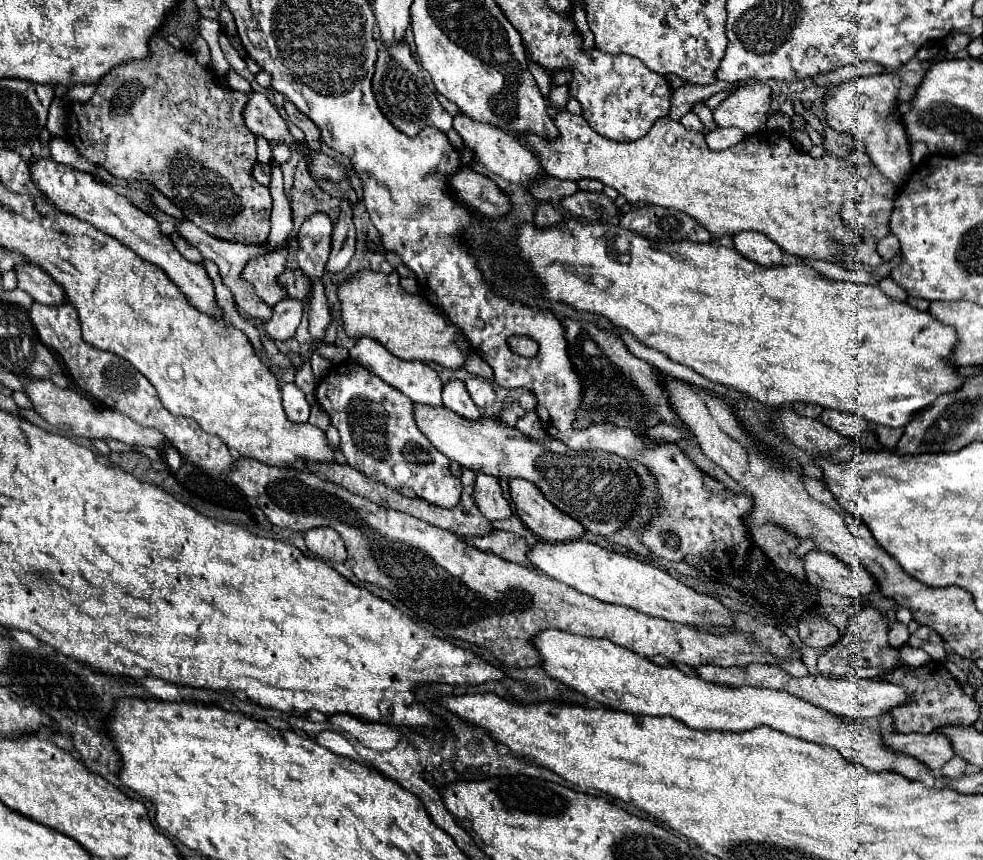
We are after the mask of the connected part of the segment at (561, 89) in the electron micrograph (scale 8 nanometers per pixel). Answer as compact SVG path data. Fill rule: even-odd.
M557 85L557 87L553 87L551 89L551 103L553 103L553 107L555 109L563 109L565 105L567 105L567 101L569 101L569 85Z

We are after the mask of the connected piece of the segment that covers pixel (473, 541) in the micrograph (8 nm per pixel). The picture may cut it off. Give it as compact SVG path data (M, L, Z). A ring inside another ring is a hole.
M491 531L489 535L483 537L463 537L463 543L467 543L469 547L475 547L479 551L485 553L493 553L499 555L507 561L513 563L521 563L523 567L533 567L529 563L529 559L525 557L529 545L527 541L517 535L517 533L509 533L509 531Z

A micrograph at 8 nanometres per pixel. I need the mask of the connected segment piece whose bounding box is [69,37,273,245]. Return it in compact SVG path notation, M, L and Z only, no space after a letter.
M153 37L149 41L149 57L139 59L139 61L127 61L117 65L113 71L109 71L97 85L95 95L87 103L73 103L71 115L69 115L69 139L75 145L77 153L87 159L89 163L107 169L113 177L117 179L127 179L127 181L151 181L169 201L173 201L191 223L201 227L205 233L219 237L219 239L229 239L229 241L239 241L245 245L255 245L255 243L265 243L269 235L269 223L271 223L271 207L273 199L269 195L269 189L259 185L253 175L251 167L257 161L257 147L255 147L255 135L245 127L243 121L243 107L245 107L247 95L241 91L233 91L227 87L221 87L215 79L215 73L211 67L203 67L195 61L195 57L189 51L181 51L171 47L163 37Z

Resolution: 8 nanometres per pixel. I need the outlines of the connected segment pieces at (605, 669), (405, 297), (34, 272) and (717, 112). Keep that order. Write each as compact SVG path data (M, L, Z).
M545 629L533 637L533 649L539 653L539 665L543 671L579 691L587 699L599 701L605 707L621 709L639 715L659 715L681 719L687 727L703 731L749 731L761 725L769 725L791 737L799 737L811 743L829 745L837 749L845 759L867 767L869 771L893 771L905 775L907 779L921 781L925 785L935 785L935 775L909 759L907 755L895 755L881 743L881 733L871 731L861 723L843 723L841 717L829 715L819 707L799 701L795 695L773 691L773 689L753 689L753 687L723 687L715 683L705 683L701 677L687 677L675 667L659 667L647 657L641 657L621 645L607 639L579 637L557 629Z
M361 269L339 285L337 299L341 303L341 319L347 337L375 339L399 359L435 361L443 367L457 369L465 363L465 357L471 351L465 335L449 323L439 307L433 307L421 295L409 295L401 289L397 273L385 275Z
M19 263L15 265L15 275L17 275L17 287L29 293L37 303L43 305L59 305L65 299L65 293L59 291L59 287L45 275L45 271L39 271L37 265L31 263Z
M763 83L739 87L729 99L713 109L713 121L717 129L739 127L753 135L765 129L769 113L771 89Z

